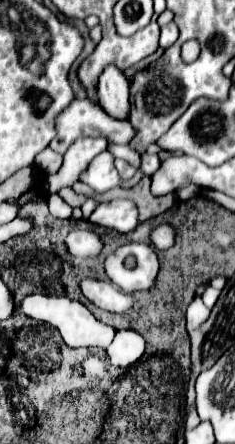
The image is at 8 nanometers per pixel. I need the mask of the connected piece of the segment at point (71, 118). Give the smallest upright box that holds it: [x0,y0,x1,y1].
[49,89,134,155]

